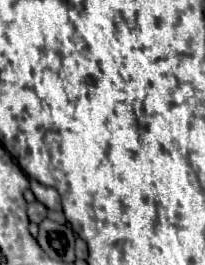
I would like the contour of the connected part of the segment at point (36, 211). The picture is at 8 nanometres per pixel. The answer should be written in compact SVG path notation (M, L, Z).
M33 202L33 204L29 204L29 208L27 208L27 214L29 214L29 220L31 220L31 222L39 224L39 222L45 218L45 214L47 214L47 208L45 208L41 202Z

